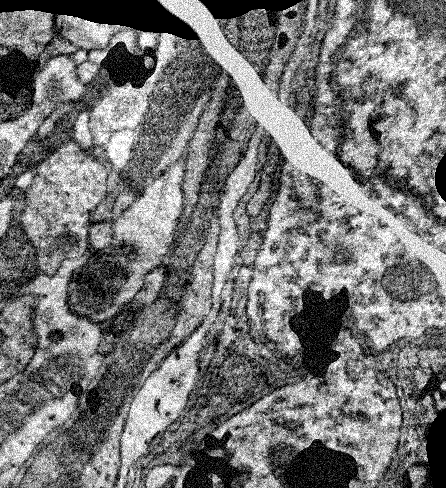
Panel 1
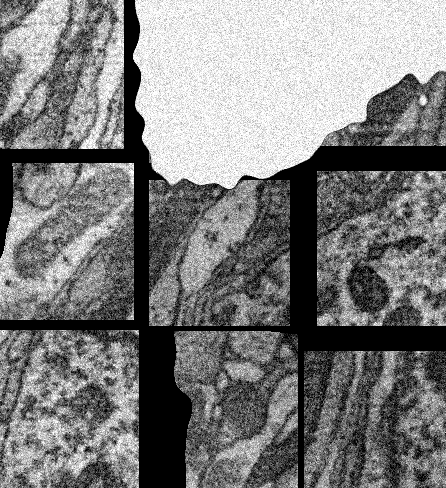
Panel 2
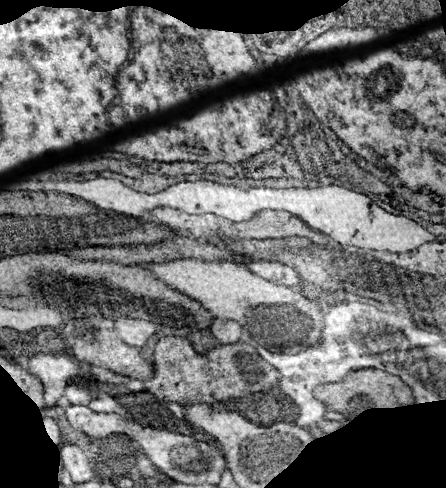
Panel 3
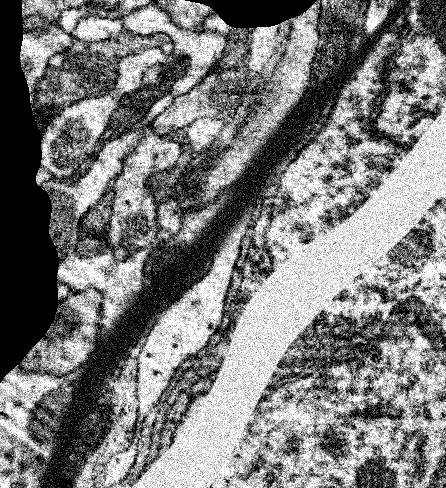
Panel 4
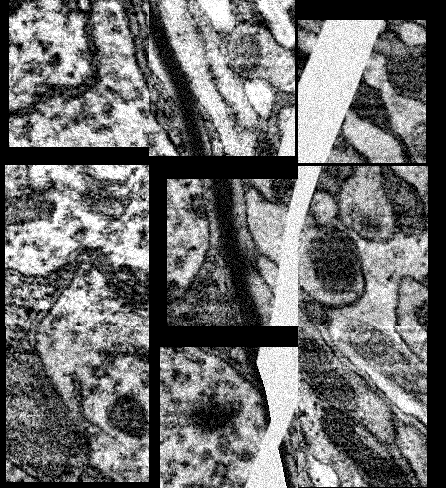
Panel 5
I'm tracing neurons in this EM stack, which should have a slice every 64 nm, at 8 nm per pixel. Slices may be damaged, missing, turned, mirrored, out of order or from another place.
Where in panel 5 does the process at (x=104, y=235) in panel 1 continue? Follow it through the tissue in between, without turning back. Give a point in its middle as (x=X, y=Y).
(x=323, y=208)

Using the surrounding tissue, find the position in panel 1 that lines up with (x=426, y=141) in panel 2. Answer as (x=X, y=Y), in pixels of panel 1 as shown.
(x=189, y=179)

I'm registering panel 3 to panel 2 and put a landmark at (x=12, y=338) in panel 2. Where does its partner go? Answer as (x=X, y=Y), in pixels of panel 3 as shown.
(x=128, y=179)

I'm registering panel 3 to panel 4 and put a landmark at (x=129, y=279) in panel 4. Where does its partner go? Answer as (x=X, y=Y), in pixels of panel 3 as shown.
(x=298, y=368)

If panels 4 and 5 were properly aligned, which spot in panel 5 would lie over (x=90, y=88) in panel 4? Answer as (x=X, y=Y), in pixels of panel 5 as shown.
(x=410, y=87)

